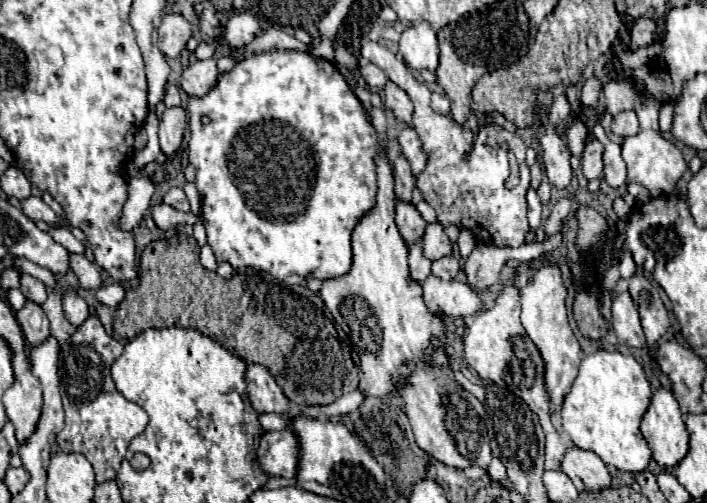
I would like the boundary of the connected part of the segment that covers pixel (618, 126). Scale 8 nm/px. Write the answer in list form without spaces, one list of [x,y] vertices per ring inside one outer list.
[[[624,110],[624,112],[616,114],[614,120],[612,120],[612,132],[618,134],[618,136],[634,136],[636,132],[640,132],[636,112],[634,110]]]

